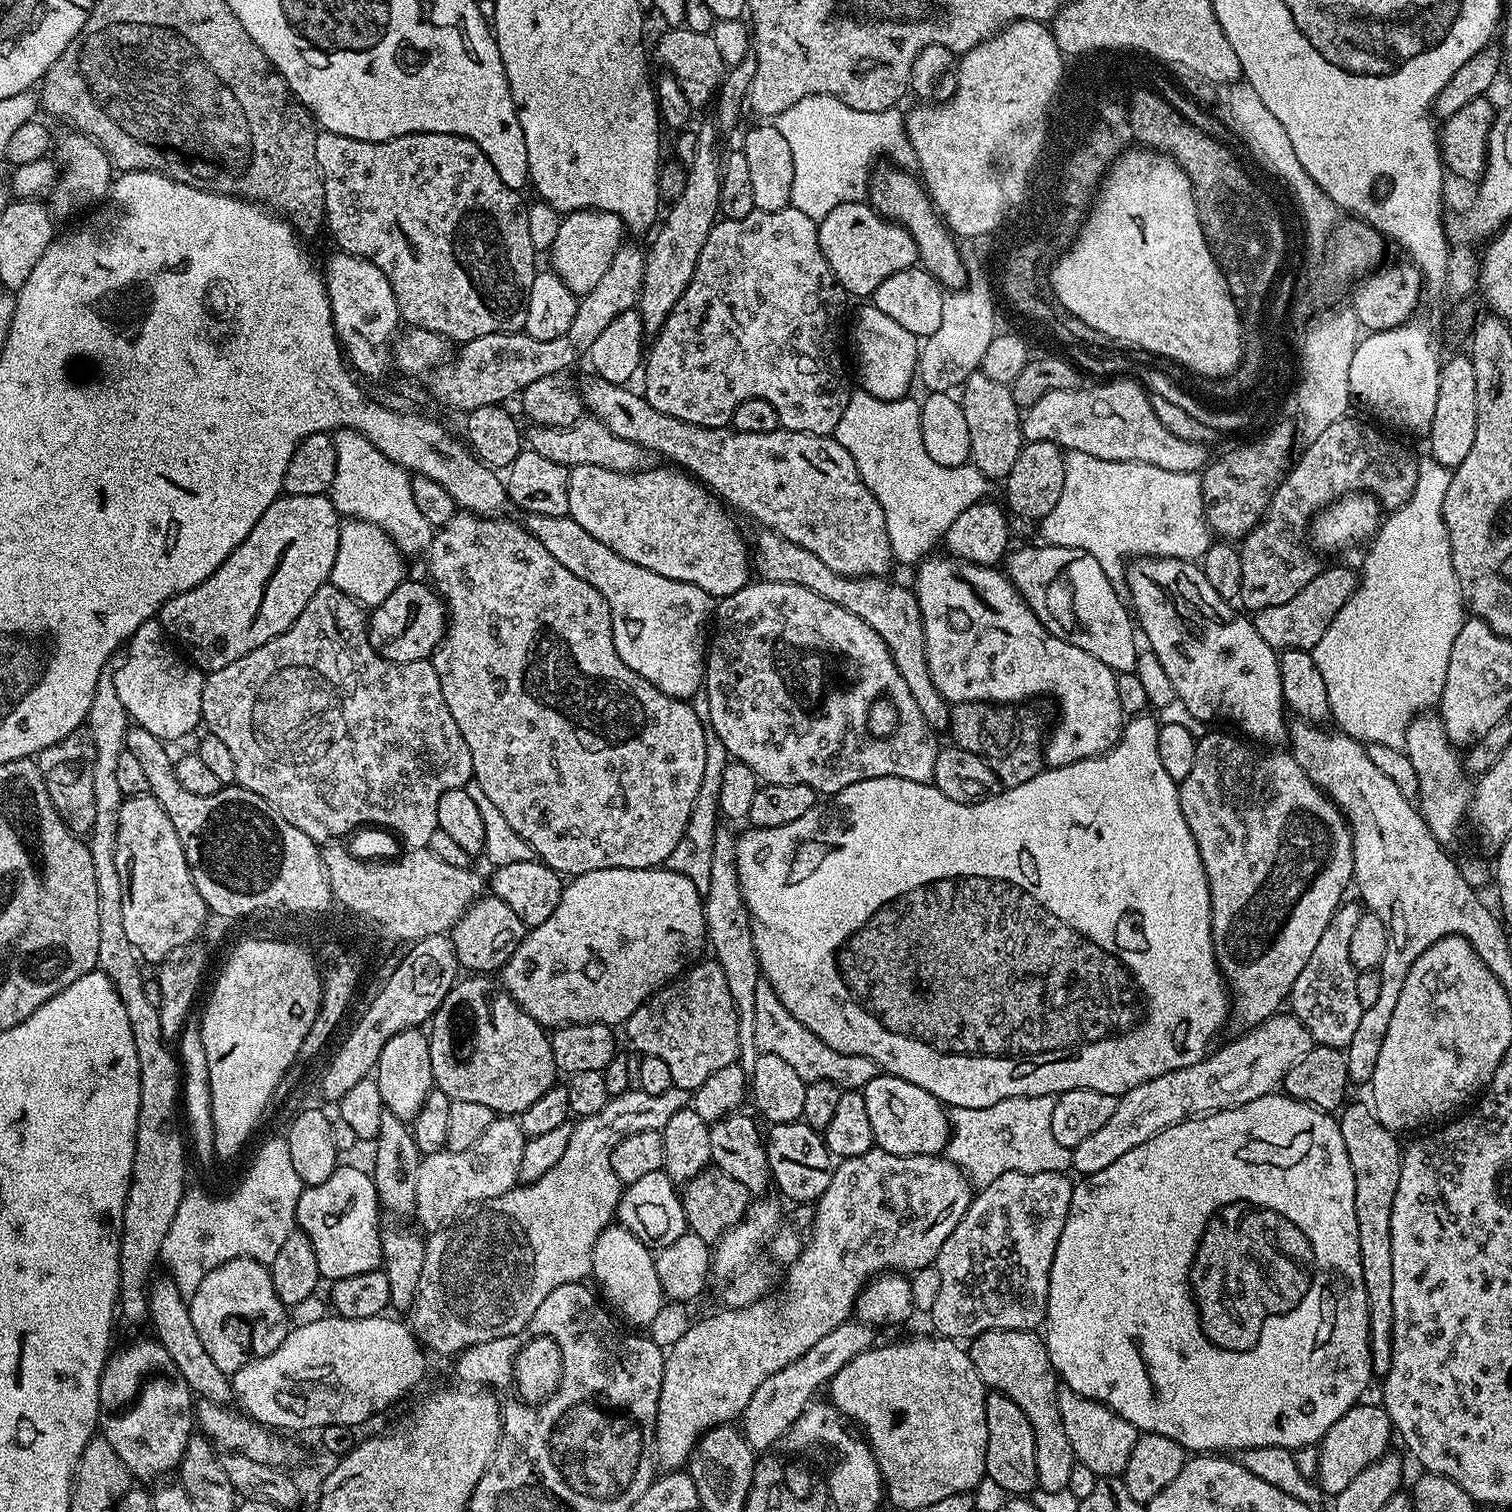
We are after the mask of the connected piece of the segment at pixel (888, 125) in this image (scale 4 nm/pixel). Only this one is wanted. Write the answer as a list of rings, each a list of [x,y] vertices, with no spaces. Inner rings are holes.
[[[807,96],[802,102],[794,102],[794,106],[782,110],[774,123],[794,157],[791,207],[818,222],[826,218],[834,206],[860,202],[867,197],[868,181],[879,156],[889,156],[893,165],[911,169],[916,164],[916,155],[904,129],[905,113],[900,111],[899,107],[881,112],[854,110],[833,96]]]

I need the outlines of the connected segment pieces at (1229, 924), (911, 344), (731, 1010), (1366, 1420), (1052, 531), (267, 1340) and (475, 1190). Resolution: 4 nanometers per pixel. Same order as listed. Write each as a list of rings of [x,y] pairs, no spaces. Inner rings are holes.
[[[1208,730],[1203,737],[1197,739],[1194,766],[1190,769],[1190,774],[1186,774],[1186,778],[1179,781],[1178,787],[1182,814],[1186,818],[1186,826],[1190,826],[1190,834],[1194,834],[1194,842],[1198,846],[1198,854],[1202,858],[1202,866],[1206,870],[1206,878],[1210,886],[1212,949],[1216,955],[1216,965],[1219,966],[1230,993],[1230,1024],[1231,1027],[1240,1028],[1236,1030],[1247,1030],[1255,1028],[1264,1020],[1269,1020],[1285,1007],[1298,974],[1301,974],[1302,968],[1314,953],[1322,932],[1326,930],[1336,909],[1345,899],[1344,891],[1353,883],[1354,850],[1352,849],[1352,830],[1344,819],[1344,815],[1340,813],[1339,806],[1321,788],[1314,786],[1314,782],[1310,782],[1306,770],[1298,766],[1291,751],[1276,752],[1280,750],[1253,746],[1247,739],[1236,736],[1227,736],[1224,732]]]
[[[864,302],[860,309],[856,312],[856,321],[851,321],[850,324],[850,344],[856,347],[856,364],[854,360],[854,368],[860,371],[860,380],[858,376],[858,384],[861,389],[865,392],[869,392],[874,398],[882,398],[883,400],[903,400],[909,395],[908,387],[917,379],[918,376],[918,365],[920,363],[921,345],[918,343],[918,338],[914,334],[910,334],[910,330],[906,330],[899,322],[894,322],[888,315],[882,314],[882,310],[878,310],[872,303]]]
[[[701,959],[701,964],[693,963],[691,967],[680,973],[670,984],[659,988],[651,998],[626,1021],[628,1040],[637,1053],[662,1058],[670,1070],[673,1085],[678,1088],[695,1090],[706,1082],[710,1074],[717,1073],[724,1066],[737,1063],[739,1057],[738,1014],[730,989],[726,982],[726,974],[715,959]]]
[[[1361,1402],[1346,1410],[1330,1430],[1319,1442],[1320,1453],[1318,1454],[1318,1470],[1315,1474],[1315,1481],[1320,1485],[1321,1493],[1329,1497],[1336,1497],[1350,1482],[1354,1482],[1357,1474],[1362,1474],[1366,1466],[1372,1462],[1378,1462],[1385,1452],[1389,1451],[1391,1440],[1394,1440],[1394,1429],[1386,1410],[1379,1403],[1368,1404]]]
[[[1069,451],[1064,454],[1064,469],[1066,482],[1062,482],[1062,498],[1058,498],[1058,506],[1054,506],[1054,510],[1039,521],[1039,535],[1044,535],[1043,539],[1054,546],[1086,550],[1086,554],[1098,560],[1106,578],[1115,586],[1125,583],[1126,561],[1129,558],[1165,556],[1196,562],[1213,543],[1206,505],[1200,495],[1201,477],[1197,473],[1158,470],[1158,466],[1149,464],[1103,460],[1094,458],[1094,454]]]
[[[239,1256],[210,1270],[210,1274],[202,1278],[202,1286],[198,1286],[196,1293],[188,1300],[188,1309],[190,1319],[194,1321],[194,1330],[198,1330],[202,1346],[206,1346],[206,1354],[210,1354],[218,1370],[229,1374],[242,1370],[246,1362],[274,1354],[290,1330],[289,1309],[274,1294],[271,1271],[250,1256]]]
[[[498,1118],[490,1122],[482,1138],[467,1150],[445,1150],[423,1157],[418,1166],[418,1198],[414,1213],[415,1219],[420,1219],[419,1227],[428,1234],[441,1232],[461,1219],[469,1206],[498,1198],[498,1194],[506,1194],[517,1187],[518,1162],[522,1162],[525,1139],[519,1119]]]

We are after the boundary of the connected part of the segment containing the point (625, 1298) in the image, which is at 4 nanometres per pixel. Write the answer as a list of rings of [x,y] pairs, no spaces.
[[[609,1226],[604,1229],[598,1242],[594,1242],[590,1276],[593,1281],[596,1279],[600,1283],[599,1291],[602,1296],[604,1291],[603,1299],[607,1307],[625,1325],[637,1324],[640,1327],[637,1329],[647,1329],[648,1325],[654,1322],[658,1310],[666,1303],[664,1291],[658,1282],[653,1249],[647,1248],[641,1240],[634,1238],[634,1234],[630,1234],[625,1228]]]

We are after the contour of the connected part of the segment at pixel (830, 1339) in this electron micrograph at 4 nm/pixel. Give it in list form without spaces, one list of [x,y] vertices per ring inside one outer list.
[[[849,1322],[830,1330],[822,1342],[814,1342],[814,1346],[802,1358],[798,1358],[790,1366],[778,1370],[778,1374],[770,1374],[758,1390],[750,1398],[746,1406],[744,1415],[739,1417],[738,1424],[744,1434],[744,1440],[757,1454],[764,1454],[769,1451],[768,1448],[779,1445],[780,1439],[798,1422],[798,1418],[804,1413],[809,1404],[817,1399],[816,1391],[820,1384],[827,1385],[850,1358],[858,1358],[866,1349],[873,1347],[872,1340],[873,1329],[869,1325],[859,1322]]]

